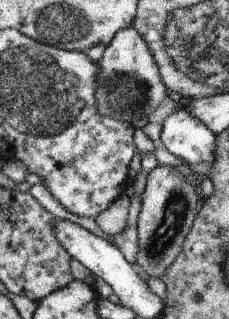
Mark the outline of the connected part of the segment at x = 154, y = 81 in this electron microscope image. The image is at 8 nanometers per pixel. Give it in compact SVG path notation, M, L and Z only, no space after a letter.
M132 27L119 30L112 37L97 64L94 98L96 114L101 117L108 117L133 126L136 121L146 119L163 102L163 98L167 97L167 90L162 84L152 55Z

